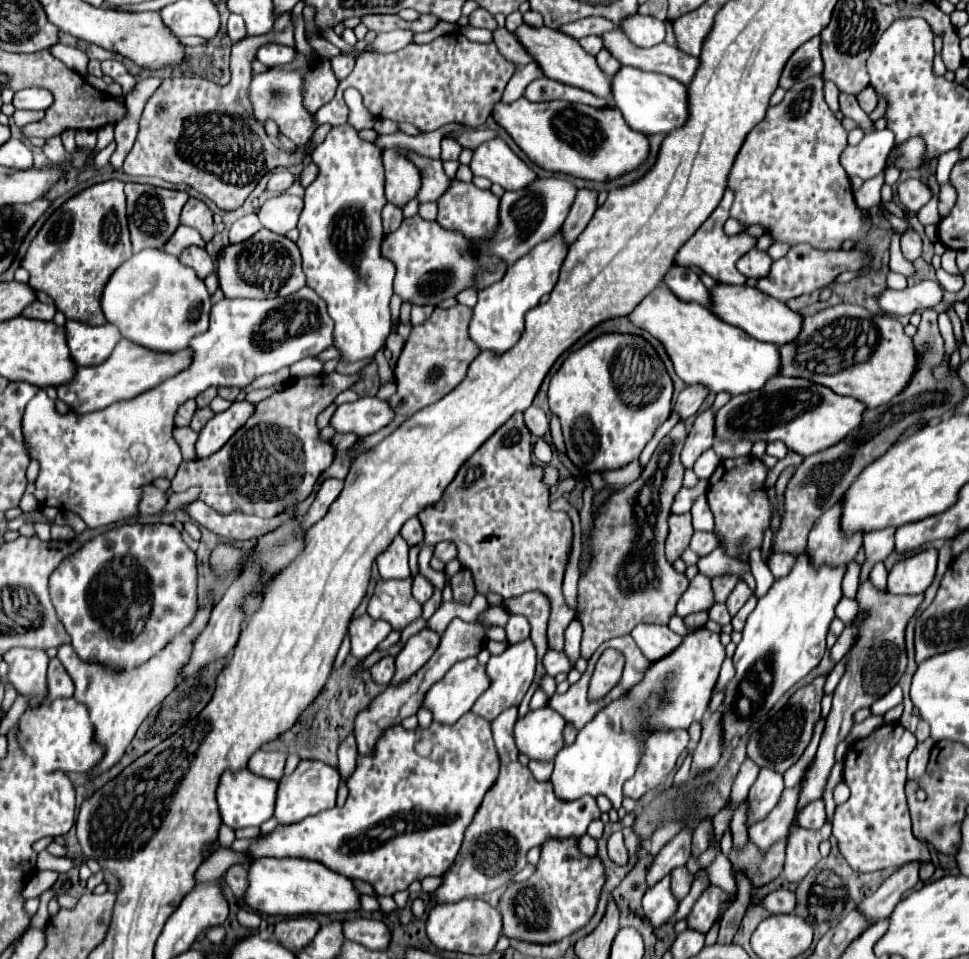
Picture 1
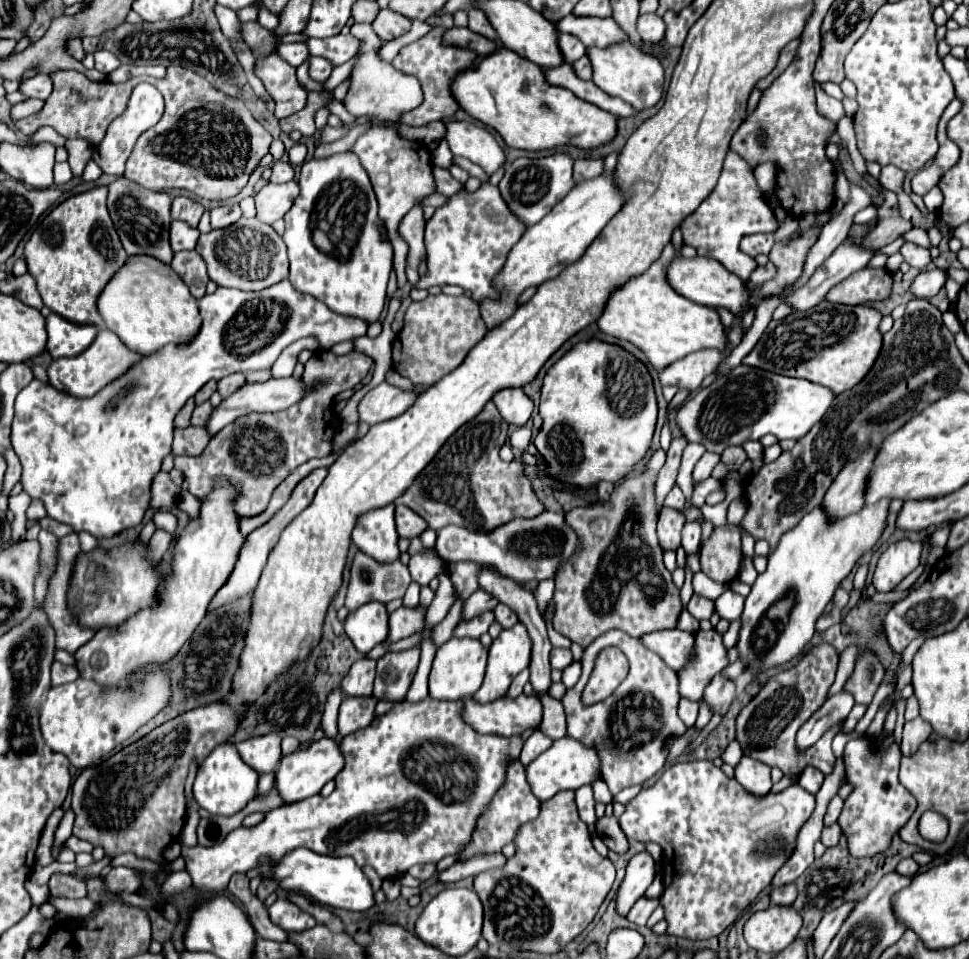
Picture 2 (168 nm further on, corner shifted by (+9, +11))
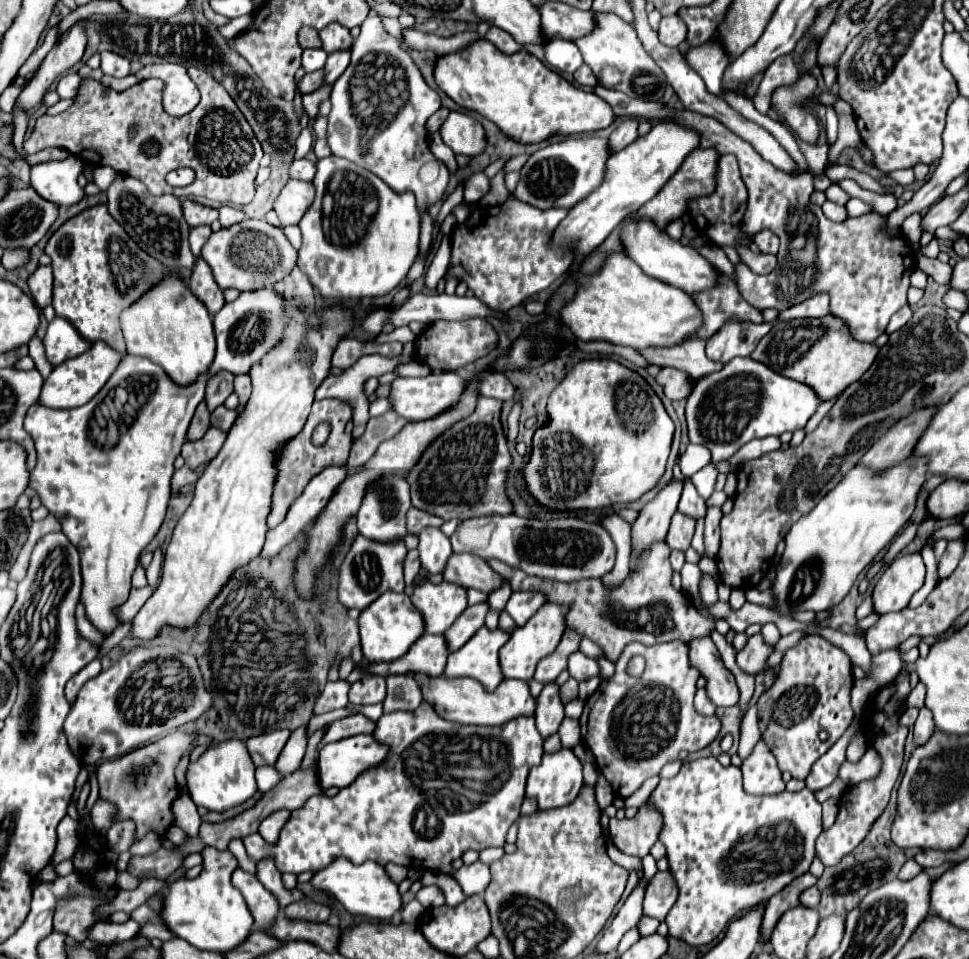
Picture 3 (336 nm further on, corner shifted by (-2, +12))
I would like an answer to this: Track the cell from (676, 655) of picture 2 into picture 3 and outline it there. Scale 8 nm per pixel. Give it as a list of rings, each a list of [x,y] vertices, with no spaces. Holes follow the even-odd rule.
[[[698,638],[690,644],[690,662],[696,666],[702,676],[706,678],[706,692],[708,698],[716,706],[736,706],[738,704],[738,686],[732,676],[722,664],[722,658],[710,638]]]

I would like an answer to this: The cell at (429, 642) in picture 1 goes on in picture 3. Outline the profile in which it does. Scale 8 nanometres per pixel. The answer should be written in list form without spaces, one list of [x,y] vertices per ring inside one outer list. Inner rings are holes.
[[[412,674],[388,676],[388,696],[384,700],[384,714],[390,712],[410,712],[416,710],[422,702],[420,686],[414,682]]]

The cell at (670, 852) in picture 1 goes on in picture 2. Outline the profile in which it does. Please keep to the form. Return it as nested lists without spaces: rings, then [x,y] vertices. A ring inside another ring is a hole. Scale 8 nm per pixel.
[[[641,851],[637,853],[629,865],[627,865],[627,875],[619,887],[619,897],[617,897],[617,911],[619,915],[627,915],[631,909],[631,903],[635,903],[641,895],[645,895],[647,887],[655,879],[655,861],[651,853]]]

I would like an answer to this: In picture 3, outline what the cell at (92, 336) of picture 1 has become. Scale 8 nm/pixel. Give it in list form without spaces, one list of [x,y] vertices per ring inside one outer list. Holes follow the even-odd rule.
[[[54,318],[48,324],[42,344],[46,350],[46,358],[52,366],[58,366],[62,360],[82,354],[90,346],[90,342],[82,340],[82,336],[74,330],[74,326],[62,318]]]

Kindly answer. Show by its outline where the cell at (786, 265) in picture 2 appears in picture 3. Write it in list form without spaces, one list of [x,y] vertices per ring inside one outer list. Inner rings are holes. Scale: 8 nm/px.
[[[596,86],[594,92],[610,104],[616,118],[674,118],[700,132],[700,148],[716,148],[720,154],[736,154],[742,180],[748,190],[743,230],[754,235],[768,229],[780,238],[778,266],[772,274],[760,276],[742,262],[734,264],[736,288],[748,304],[758,310],[786,310],[814,294],[826,292],[830,296],[830,314],[846,322],[852,338],[860,342],[874,342],[886,330],[890,316],[906,304],[910,274],[916,270],[916,252],[908,246],[904,236],[892,234],[886,226],[886,216],[870,212],[860,218],[848,218],[844,224],[836,224],[810,200],[814,192],[812,174],[802,172],[798,176],[790,176],[776,170],[748,142],[738,138],[718,120],[690,110],[672,110],[658,102],[628,98],[626,94],[604,86]]]

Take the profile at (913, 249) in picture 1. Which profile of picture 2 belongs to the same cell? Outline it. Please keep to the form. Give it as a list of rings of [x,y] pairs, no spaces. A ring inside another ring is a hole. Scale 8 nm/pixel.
[[[909,241],[901,247],[899,253],[901,253],[903,259],[905,259],[911,267],[915,267],[915,269],[925,269],[927,263],[931,261],[929,249],[923,249],[923,247],[919,247],[919,245],[915,245],[915,243],[909,243]]]

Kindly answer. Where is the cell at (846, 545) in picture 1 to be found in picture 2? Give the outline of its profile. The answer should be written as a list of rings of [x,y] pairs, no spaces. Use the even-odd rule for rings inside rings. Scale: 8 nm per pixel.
[[[869,449],[857,461],[847,463],[839,471],[839,475],[827,489],[823,503],[821,503],[827,519],[835,521],[835,519],[847,517],[863,507],[863,491],[867,485],[867,475],[871,471],[875,453],[877,453],[877,449]]]

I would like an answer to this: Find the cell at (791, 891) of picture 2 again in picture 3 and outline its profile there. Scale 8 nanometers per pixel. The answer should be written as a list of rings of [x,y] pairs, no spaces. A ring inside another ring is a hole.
[[[812,886],[812,888],[804,890],[804,892],[802,892],[802,896],[800,896],[800,902],[802,902],[802,906],[816,908],[816,906],[818,906],[818,902],[820,902],[820,890],[818,890],[816,886]]]

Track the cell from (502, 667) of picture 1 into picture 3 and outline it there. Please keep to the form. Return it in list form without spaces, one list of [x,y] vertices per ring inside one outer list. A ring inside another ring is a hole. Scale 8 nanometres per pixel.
[[[546,602],[522,628],[516,628],[510,636],[510,640],[502,646],[500,650],[500,666],[504,672],[504,678],[518,678],[524,682],[530,682],[536,670],[536,664],[552,654],[566,630],[566,614],[568,606],[556,604],[556,602]]]

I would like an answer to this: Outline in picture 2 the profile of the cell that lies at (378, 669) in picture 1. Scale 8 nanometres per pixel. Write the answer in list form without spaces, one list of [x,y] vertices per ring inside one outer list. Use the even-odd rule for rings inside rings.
[[[369,657],[355,661],[341,683],[343,693],[355,695],[355,697],[371,695],[373,693],[373,681],[375,681],[375,665],[377,665],[377,661],[369,659]]]

